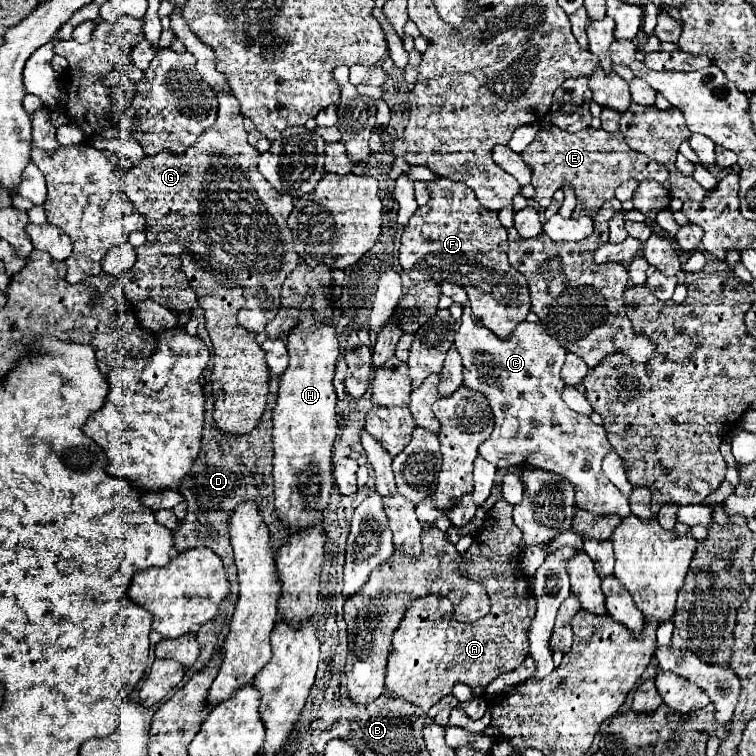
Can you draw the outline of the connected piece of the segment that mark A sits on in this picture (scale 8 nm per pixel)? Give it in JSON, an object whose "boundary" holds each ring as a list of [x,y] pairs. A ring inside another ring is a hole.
{"boundary":[[[499,500],[487,512],[483,530],[475,536],[473,546],[461,562],[461,572],[481,582],[487,592],[491,592],[491,612],[467,624],[467,628],[457,628],[451,602],[441,594],[427,594],[411,600],[393,634],[389,650],[385,690],[391,696],[417,704],[423,712],[429,712],[439,698],[451,694],[455,684],[461,682],[471,688],[485,688],[495,678],[493,670],[497,672],[497,668],[501,668],[501,672],[509,672],[523,662],[529,650],[527,630],[535,616],[535,600],[533,612],[527,612],[531,596],[527,592],[515,592],[519,584],[519,544],[521,532],[513,524],[513,506]]]}

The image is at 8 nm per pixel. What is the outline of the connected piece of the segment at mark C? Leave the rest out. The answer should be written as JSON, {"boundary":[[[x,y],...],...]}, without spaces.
{"boundary":[[[470,302],[462,304],[463,316],[461,316],[461,328],[455,334],[455,348],[463,360],[463,384],[469,390],[475,390],[483,394],[493,410],[495,416],[495,432],[479,446],[479,454],[489,460],[495,468],[507,468],[507,466],[537,466],[545,470],[553,470],[559,476],[563,476],[569,484],[575,488],[575,504],[583,510],[589,510],[593,514],[617,514],[621,518],[631,514],[629,502],[617,488],[603,476],[601,460],[613,450],[607,432],[603,426],[593,424],[589,416],[581,416],[567,408],[567,404],[561,400],[561,390],[565,382],[561,380],[559,372],[565,362],[567,350],[561,348],[557,340],[553,340],[541,322],[521,322],[515,332],[509,336],[509,340],[499,340],[491,330],[477,326],[473,322]]]}

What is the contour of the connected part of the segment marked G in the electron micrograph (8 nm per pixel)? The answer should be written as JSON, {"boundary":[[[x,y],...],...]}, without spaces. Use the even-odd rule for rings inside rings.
{"boundary":[[[217,94],[217,100],[219,110],[215,124],[207,128],[199,136],[199,140],[185,150],[185,154],[161,152],[155,156],[145,156],[137,166],[133,166],[125,174],[123,188],[129,200],[137,206],[139,214],[143,214],[147,220],[145,228],[147,242],[137,246],[137,264],[129,272],[119,276],[119,282],[131,304],[155,300],[157,304],[169,308],[171,312],[192,313],[197,306],[197,297],[185,282],[185,276],[181,274],[181,254],[183,250],[189,250],[197,260],[209,262],[211,272],[239,278],[245,296],[245,306],[243,310],[237,312],[237,322],[241,328],[259,334],[275,318],[279,310],[281,286],[299,260],[299,256],[293,250],[293,240],[287,226],[287,216],[293,210],[293,198],[289,194],[277,192],[259,174],[257,170],[259,152],[247,142],[243,116],[239,112],[235,96]]]}

